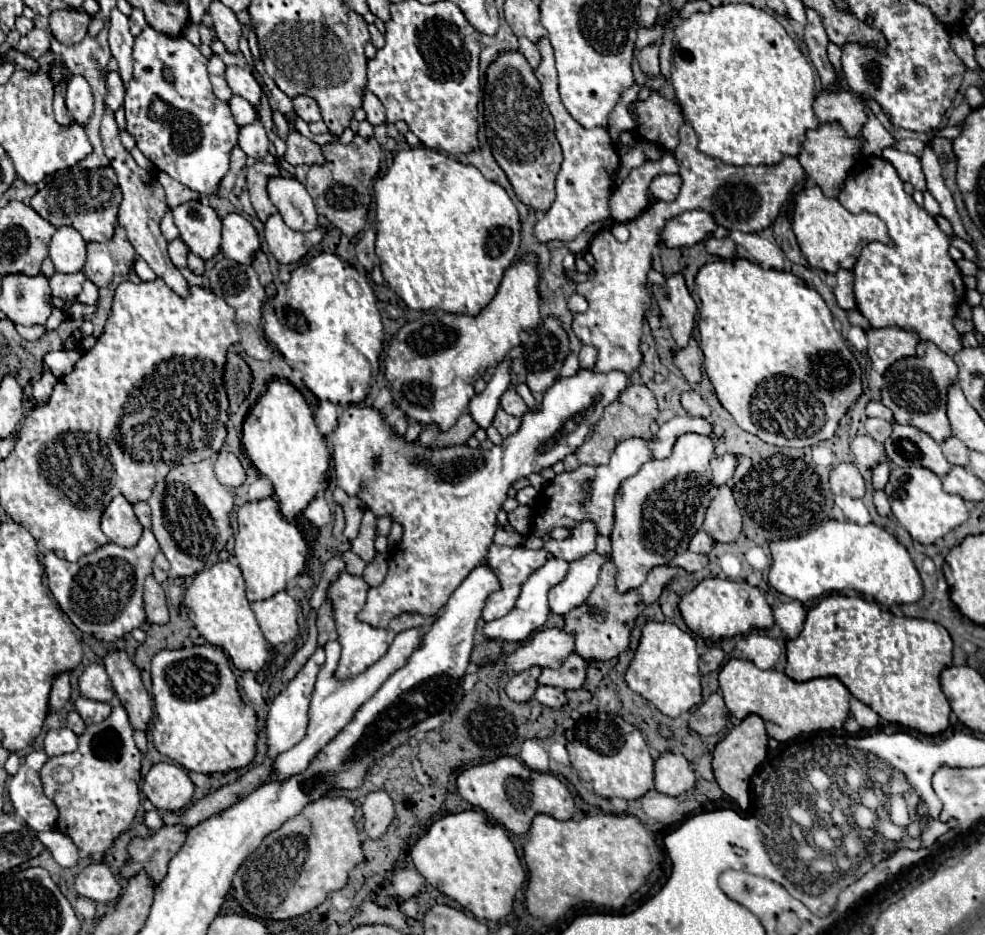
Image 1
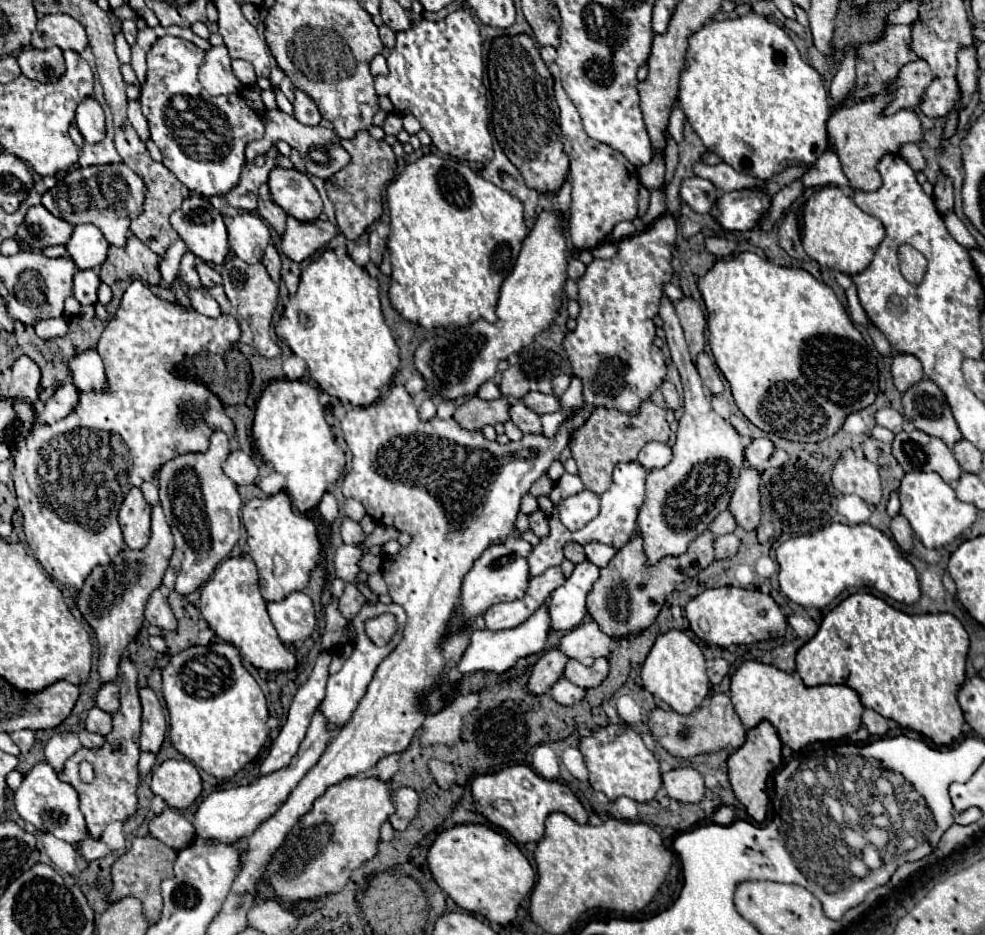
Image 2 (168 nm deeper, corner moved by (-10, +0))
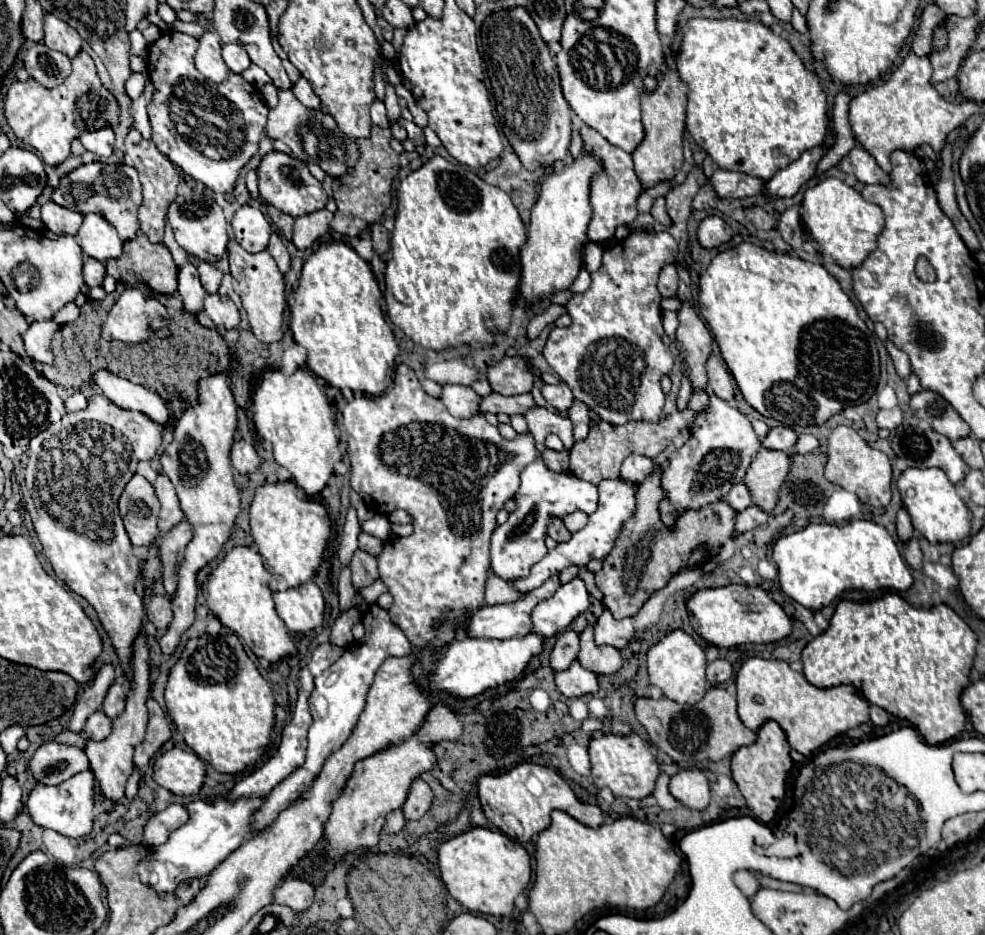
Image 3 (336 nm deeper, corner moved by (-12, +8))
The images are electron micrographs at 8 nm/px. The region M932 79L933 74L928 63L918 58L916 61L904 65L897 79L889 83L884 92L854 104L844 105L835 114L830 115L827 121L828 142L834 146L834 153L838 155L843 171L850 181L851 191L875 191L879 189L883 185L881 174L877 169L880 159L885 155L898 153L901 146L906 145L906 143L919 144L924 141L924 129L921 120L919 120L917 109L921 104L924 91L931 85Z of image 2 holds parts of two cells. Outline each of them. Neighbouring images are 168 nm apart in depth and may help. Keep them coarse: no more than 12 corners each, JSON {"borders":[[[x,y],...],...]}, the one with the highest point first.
{"borders":[[[923,59],[904,65],[886,87],[895,97],[885,114],[919,109],[932,71]],[[893,90],[827,121],[851,191],[883,185],[885,155],[924,141],[917,110],[885,114]]]}

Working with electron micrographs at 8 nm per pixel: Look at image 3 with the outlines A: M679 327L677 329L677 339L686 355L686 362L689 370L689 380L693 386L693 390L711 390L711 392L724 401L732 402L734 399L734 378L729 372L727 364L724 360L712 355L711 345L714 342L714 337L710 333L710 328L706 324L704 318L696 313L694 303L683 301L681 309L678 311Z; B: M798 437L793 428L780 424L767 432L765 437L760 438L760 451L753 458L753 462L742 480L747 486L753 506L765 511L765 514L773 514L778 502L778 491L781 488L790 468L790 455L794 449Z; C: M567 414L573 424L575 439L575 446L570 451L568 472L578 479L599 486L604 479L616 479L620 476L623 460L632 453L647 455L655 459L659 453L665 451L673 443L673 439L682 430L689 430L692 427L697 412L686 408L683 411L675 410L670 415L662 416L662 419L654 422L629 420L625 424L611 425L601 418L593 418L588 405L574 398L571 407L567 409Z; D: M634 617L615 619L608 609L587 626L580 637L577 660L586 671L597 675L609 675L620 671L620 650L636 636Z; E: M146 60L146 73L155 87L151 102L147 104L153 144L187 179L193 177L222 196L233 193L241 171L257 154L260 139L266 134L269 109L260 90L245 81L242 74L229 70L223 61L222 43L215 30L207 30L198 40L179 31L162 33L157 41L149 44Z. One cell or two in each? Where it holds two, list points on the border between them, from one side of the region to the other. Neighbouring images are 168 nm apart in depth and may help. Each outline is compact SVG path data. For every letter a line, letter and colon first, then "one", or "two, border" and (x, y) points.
A: two, border (711, 355), (705, 361), (707, 388)
B: two, border (761, 448), (781, 450), (790, 454)
C: two, border (593, 418), (586, 436), (575, 442)
D: two, border (594, 624), (593, 641), (596, 644), (611, 645), (620, 649)
E: two, border (198, 39), (193, 58), (194, 66), (209, 81), (215, 83), (222, 82), (232, 74)

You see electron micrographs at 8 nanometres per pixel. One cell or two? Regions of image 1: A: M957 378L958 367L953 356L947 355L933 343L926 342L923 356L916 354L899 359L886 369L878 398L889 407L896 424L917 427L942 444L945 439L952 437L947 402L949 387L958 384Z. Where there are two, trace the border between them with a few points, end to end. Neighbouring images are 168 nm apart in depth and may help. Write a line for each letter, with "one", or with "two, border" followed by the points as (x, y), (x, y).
A: one

